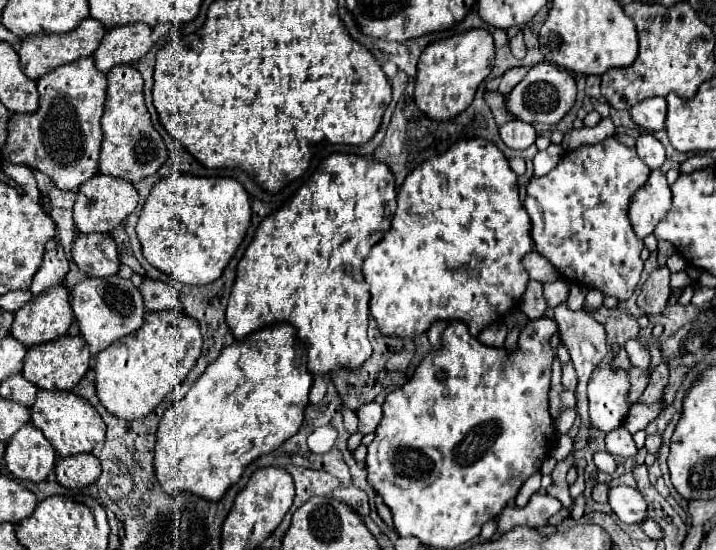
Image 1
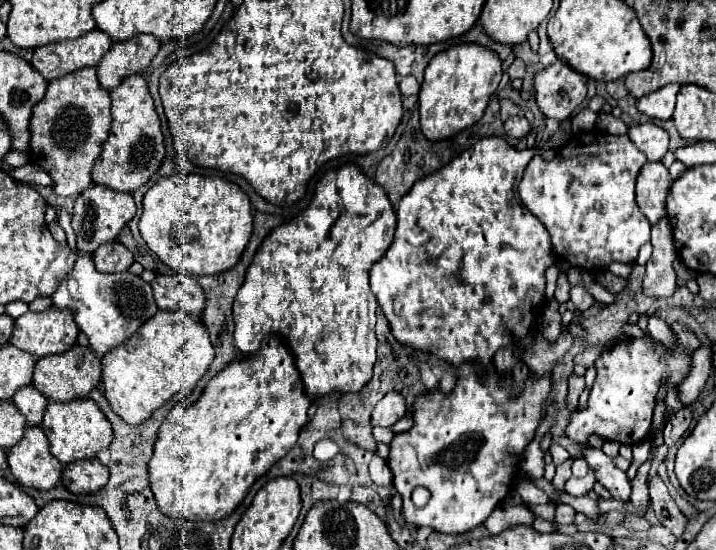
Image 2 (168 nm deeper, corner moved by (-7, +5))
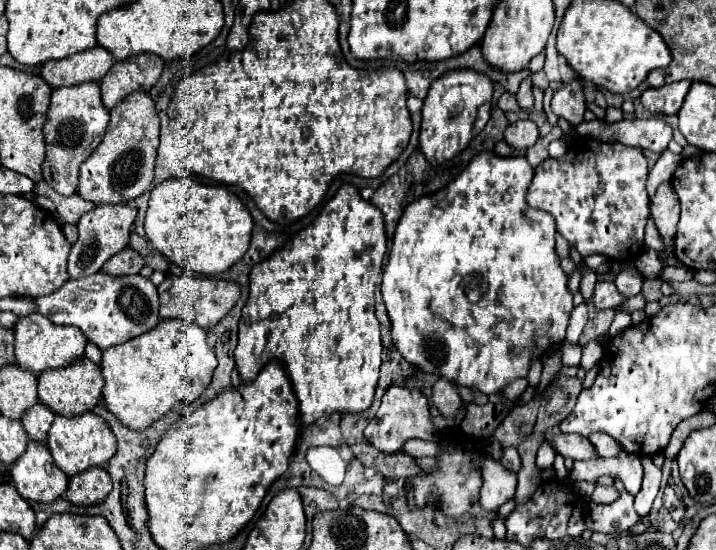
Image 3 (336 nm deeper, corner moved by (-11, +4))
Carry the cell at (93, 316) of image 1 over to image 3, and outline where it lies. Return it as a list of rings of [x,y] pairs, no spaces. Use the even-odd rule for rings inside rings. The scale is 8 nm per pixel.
[[[98,272],[80,280],[68,280],[56,292],[36,298],[36,312],[56,324],[80,328],[84,336],[100,350],[128,342],[130,338],[152,330],[160,322],[156,286],[140,274],[108,276]]]

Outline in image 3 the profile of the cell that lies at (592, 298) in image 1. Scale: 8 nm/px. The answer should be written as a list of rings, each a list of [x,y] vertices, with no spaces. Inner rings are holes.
[[[667,266],[660,275],[663,282],[684,282],[693,278],[694,271],[685,266],[671,267]]]

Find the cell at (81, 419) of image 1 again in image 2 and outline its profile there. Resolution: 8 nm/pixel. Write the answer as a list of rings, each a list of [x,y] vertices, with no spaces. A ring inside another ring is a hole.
[[[88,397],[70,401],[50,401],[42,419],[42,431],[50,441],[50,451],[60,463],[72,463],[78,459],[96,457],[96,453],[112,443],[112,427],[106,415]]]

